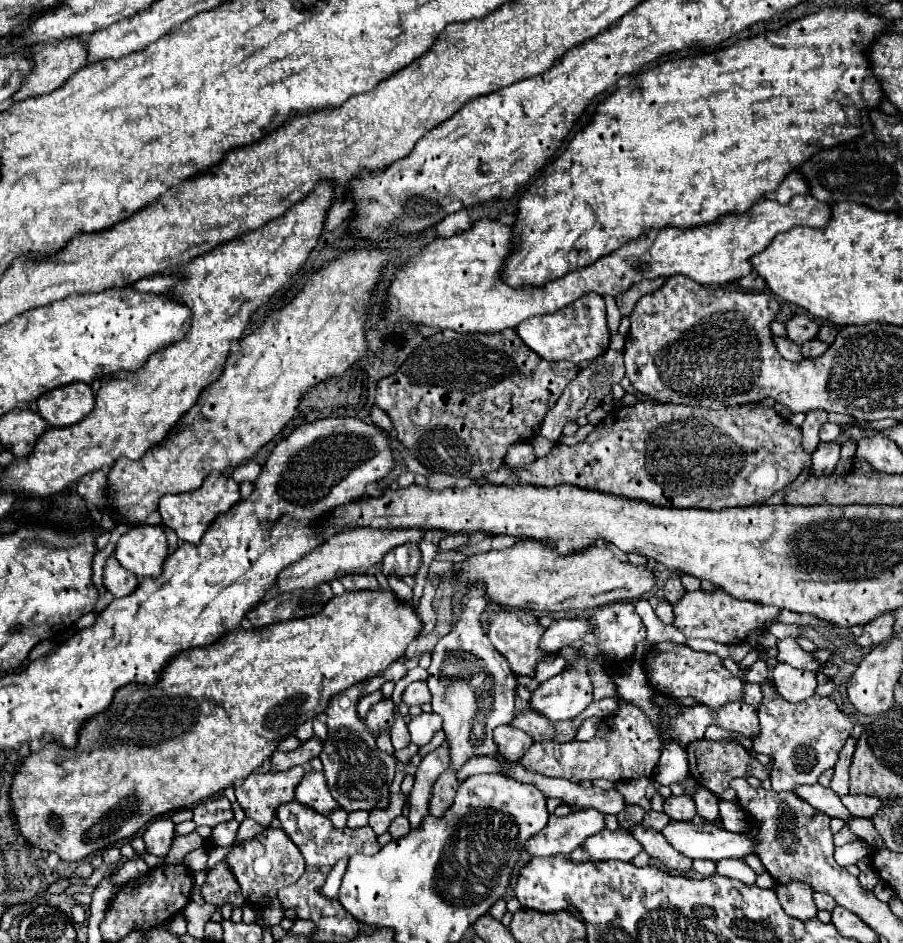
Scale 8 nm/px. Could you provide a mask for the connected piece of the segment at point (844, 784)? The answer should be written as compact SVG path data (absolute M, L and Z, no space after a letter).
M848 738L848 740L846 740L846 746L842 748L840 760L838 760L836 766L834 766L834 778L832 778L832 782L830 782L830 788L832 788L838 796L846 796L846 794L848 794L848 766L850 766L854 748L856 748L856 740L854 740L854 738Z

